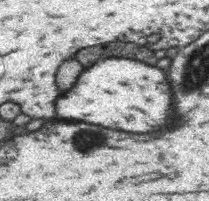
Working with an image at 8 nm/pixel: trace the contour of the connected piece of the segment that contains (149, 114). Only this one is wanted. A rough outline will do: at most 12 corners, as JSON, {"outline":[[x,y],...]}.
{"outline":[[128,58],[84,68],[58,118],[128,132],[168,122],[164,72]]}

